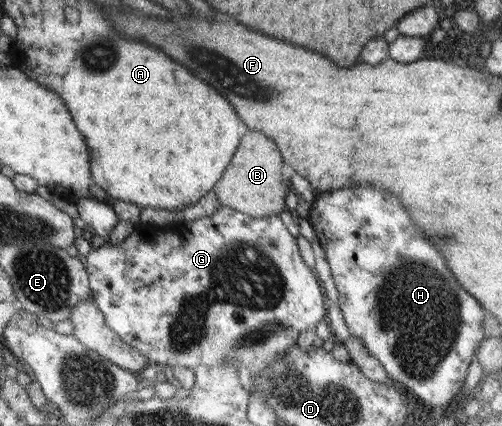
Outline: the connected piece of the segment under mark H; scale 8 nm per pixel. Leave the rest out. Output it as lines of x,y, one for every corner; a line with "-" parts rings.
354,187
354,189
337,189
336,191
316,192
315,200
310,206
309,217
310,223
314,226
317,233
317,239
322,244
322,248
326,254
332,278
336,288
338,288
339,307
342,309
342,315
351,337
358,337
362,341
362,345
366,347
366,351
376,357
384,366
389,379
396,381
398,385
406,388
411,396
420,398
426,405
445,408
449,403
458,397
461,388
465,383
468,368
475,357
476,350
480,347
481,341
485,337
484,317
485,310
480,303
468,291
460,289
458,281
452,277
452,273
446,267
444,257
440,257
438,249
428,245
428,239
422,237
422,233
412,225
406,209
400,205
400,201
396,201
396,197
388,195
386,191
380,191
376,187

